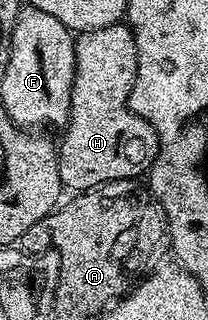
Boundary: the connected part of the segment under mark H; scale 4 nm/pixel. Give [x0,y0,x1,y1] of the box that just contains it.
[57,22,157,193]

